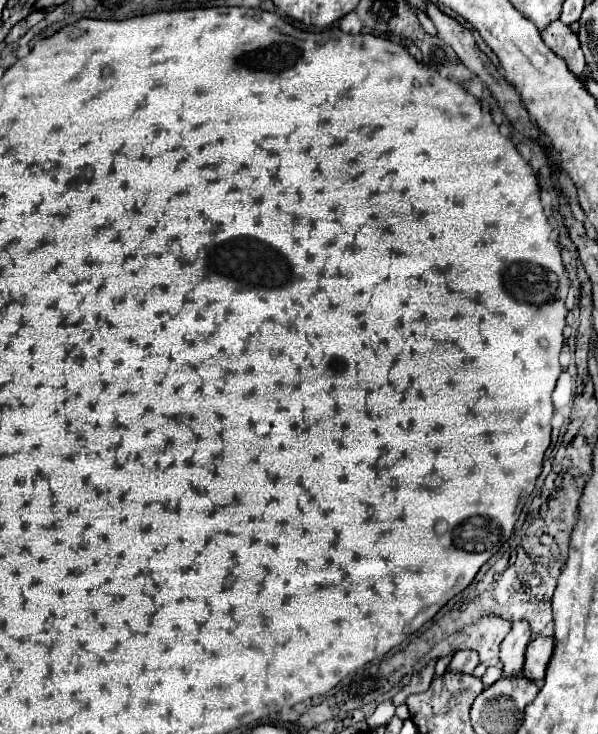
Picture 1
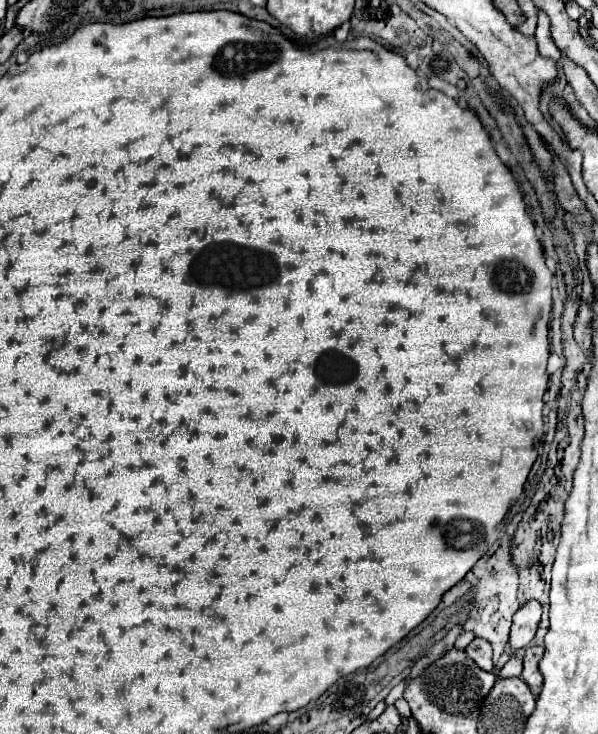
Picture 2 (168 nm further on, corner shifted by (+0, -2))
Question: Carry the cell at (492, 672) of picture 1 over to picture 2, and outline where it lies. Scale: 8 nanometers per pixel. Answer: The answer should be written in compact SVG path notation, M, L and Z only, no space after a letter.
M512 657L501 669L502 678L518 677L523 668L523 662L517 657Z

